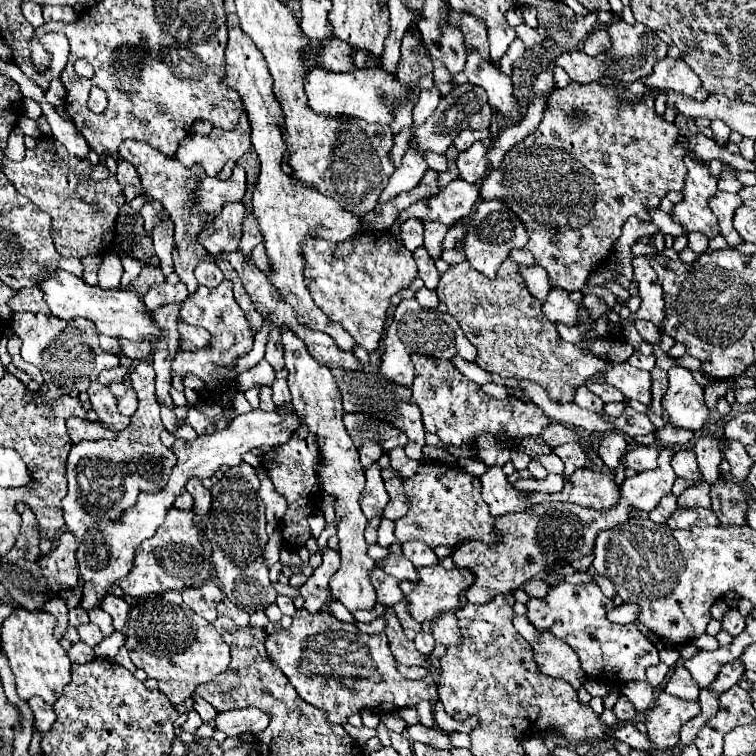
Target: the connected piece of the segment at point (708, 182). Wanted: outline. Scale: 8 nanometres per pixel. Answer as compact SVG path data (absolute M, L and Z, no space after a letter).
M685 158L687 176L683 186L683 202L675 204L671 216L681 222L687 232L701 232L709 240L719 234L717 218L709 208L709 198L717 192L717 180L709 174L709 166L705 162L695 162Z

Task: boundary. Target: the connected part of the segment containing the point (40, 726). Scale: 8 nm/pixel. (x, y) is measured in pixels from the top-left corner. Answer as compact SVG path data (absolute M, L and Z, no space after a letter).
M33 696L33 698L29 700L29 706L31 706L33 716L35 716L35 728L37 728L41 734L49 732L49 728L51 728L53 722L55 722L55 712L53 712L53 708L51 708L49 704L45 704L45 702L43 702L41 698L37 698L37 696Z

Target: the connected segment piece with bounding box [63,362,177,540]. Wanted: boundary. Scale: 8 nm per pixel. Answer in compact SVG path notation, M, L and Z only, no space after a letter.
M137 362L129 372L129 380L137 392L139 408L131 416L129 428L121 430L111 442L79 442L73 444L67 456L67 482L69 490L63 498L63 518L69 532L79 540L87 534L87 526L97 522L97 518L121 518L121 514L137 502L141 490L153 492L165 486L169 470L173 470L175 460L171 448L165 448L159 440L163 422L159 418L159 404L155 400L155 372L149 362Z

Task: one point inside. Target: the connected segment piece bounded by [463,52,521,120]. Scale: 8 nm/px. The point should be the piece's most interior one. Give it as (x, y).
(499, 88)

